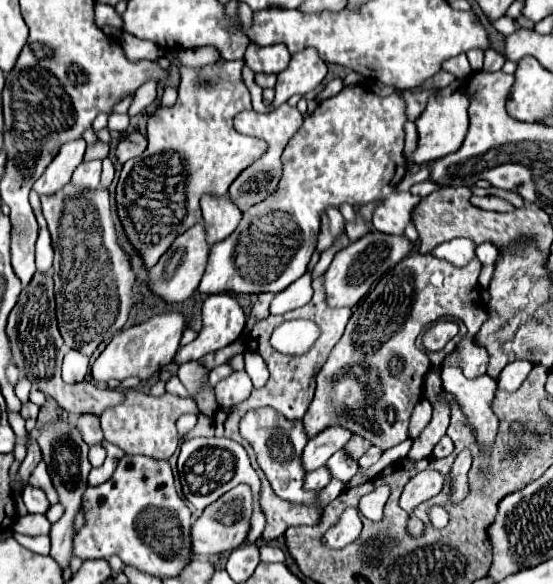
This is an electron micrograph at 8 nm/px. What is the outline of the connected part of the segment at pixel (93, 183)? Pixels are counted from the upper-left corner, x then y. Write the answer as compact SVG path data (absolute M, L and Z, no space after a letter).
M88 161L82 163L72 177L72 183L82 189L98 189L100 187L100 169L102 161Z

